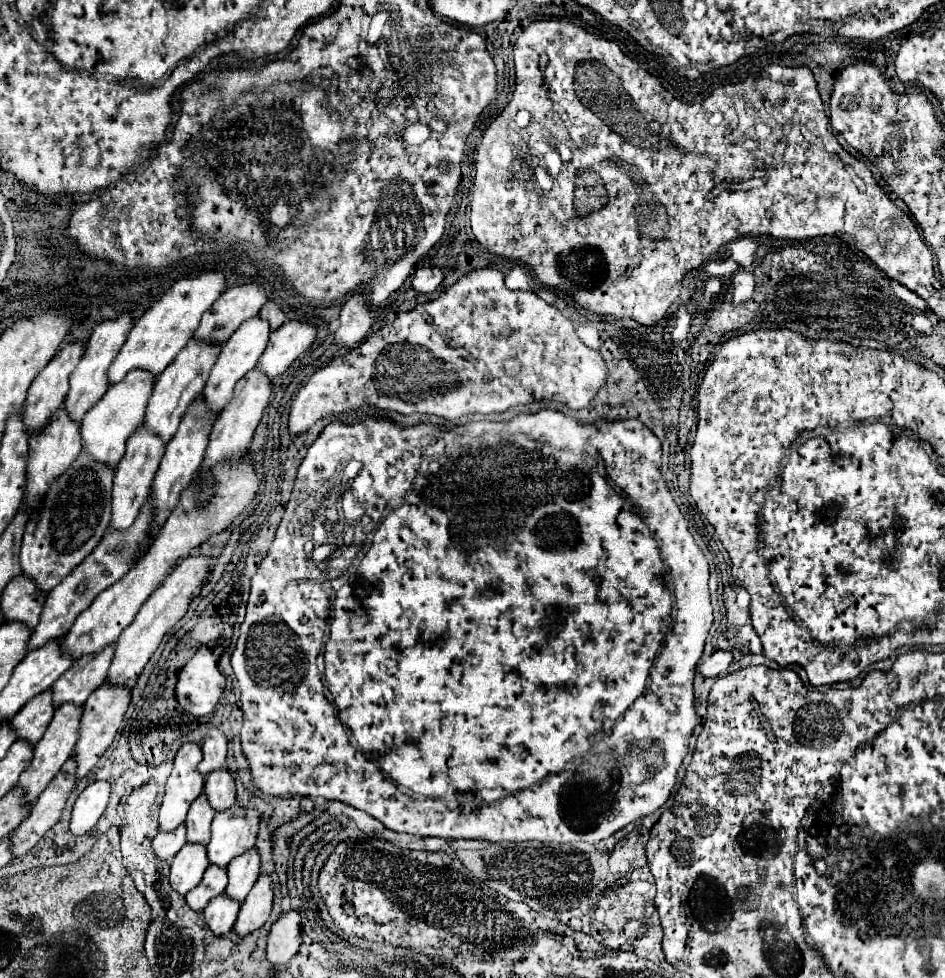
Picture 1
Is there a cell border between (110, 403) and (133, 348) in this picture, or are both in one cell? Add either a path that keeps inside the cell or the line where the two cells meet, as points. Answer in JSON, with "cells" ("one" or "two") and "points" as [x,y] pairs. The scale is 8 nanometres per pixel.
{"cells":"two","points":[[109,386],[121,383],[121,380],[124,380],[127,374],[130,374],[132,371],[138,369],[145,370],[145,372],[150,372],[156,379]]}

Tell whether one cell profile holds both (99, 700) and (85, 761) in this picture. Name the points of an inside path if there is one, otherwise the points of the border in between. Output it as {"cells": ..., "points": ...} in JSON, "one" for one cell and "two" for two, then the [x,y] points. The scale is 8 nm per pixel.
{"cells":"one","points":[[86,741]]}

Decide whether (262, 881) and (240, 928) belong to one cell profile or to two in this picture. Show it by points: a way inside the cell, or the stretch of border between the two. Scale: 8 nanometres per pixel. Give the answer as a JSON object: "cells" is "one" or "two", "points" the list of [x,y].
{"cells":"one","points":[[253,906]]}

